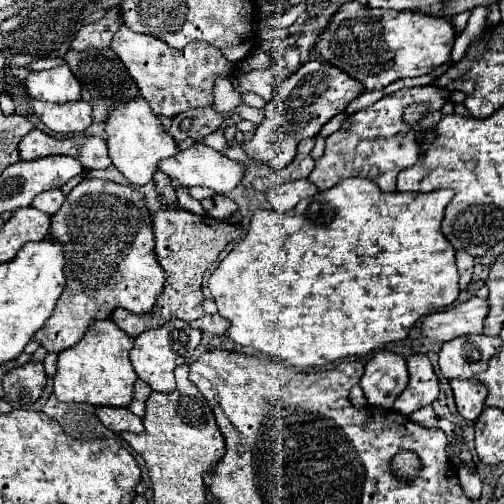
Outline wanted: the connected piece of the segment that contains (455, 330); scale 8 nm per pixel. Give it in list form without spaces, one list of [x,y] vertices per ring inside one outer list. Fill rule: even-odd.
[[[472,297],[466,303],[456,305],[454,309],[430,313],[422,321],[420,333],[430,341],[440,341],[440,343],[460,335],[482,333],[486,313],[488,313],[486,299]]]

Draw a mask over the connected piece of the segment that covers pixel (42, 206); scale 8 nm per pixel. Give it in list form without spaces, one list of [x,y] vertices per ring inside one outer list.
[[[50,189],[50,191],[44,191],[44,193],[40,193],[38,197],[34,197],[32,205],[34,205],[36,209],[48,213],[48,215],[54,215],[54,213],[62,207],[64,199],[66,199],[66,197],[64,197],[64,193],[62,193],[60,189]]]

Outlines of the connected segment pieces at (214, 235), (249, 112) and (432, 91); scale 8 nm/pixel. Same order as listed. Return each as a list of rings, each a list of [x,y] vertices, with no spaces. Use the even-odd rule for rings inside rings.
[[[168,207],[168,209],[154,211],[152,225],[154,225],[154,239],[156,239],[156,259],[166,273],[166,285],[164,285],[162,293],[158,295],[158,301],[156,301],[152,313],[134,315],[134,313],[126,313],[126,309],[112,311],[110,319],[122,331],[126,331],[130,337],[138,337],[142,331],[164,325],[170,319],[182,319],[182,321],[190,323],[194,319],[204,317],[204,309],[202,309],[204,271],[218,259],[220,251],[228,243],[242,237],[240,225],[216,221],[208,215],[194,215],[180,207]]]
[[[246,105],[246,111],[238,111],[238,107],[232,111],[236,115],[240,115],[242,119],[248,119],[248,121],[254,121],[256,125],[259,125],[264,120],[264,111],[263,109],[252,108]]]
[[[436,85],[426,87],[404,87],[392,95],[382,97],[370,107],[348,115],[344,125],[326,139],[326,151],[320,159],[316,159],[316,167],[310,173],[310,181],[320,189],[330,189],[348,177],[364,177],[374,181],[382,191],[396,191],[396,175],[406,167],[414,165],[420,157],[416,131],[404,121],[404,109],[410,105],[428,105],[428,115],[422,125],[432,127],[442,117],[440,109],[446,103],[448,91]],[[374,133],[384,133],[374,135]]]

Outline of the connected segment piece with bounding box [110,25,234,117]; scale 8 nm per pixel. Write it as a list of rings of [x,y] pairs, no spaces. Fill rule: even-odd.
[[[122,25],[118,33],[114,33],[110,47],[122,59],[132,79],[138,83],[138,89],[152,107],[152,111],[164,117],[174,117],[186,109],[210,105],[214,101],[212,99],[214,77],[216,75],[232,77],[234,65],[226,61],[226,57],[216,47],[200,41],[186,45],[182,51],[176,51],[152,35],[134,33],[126,25]]]

